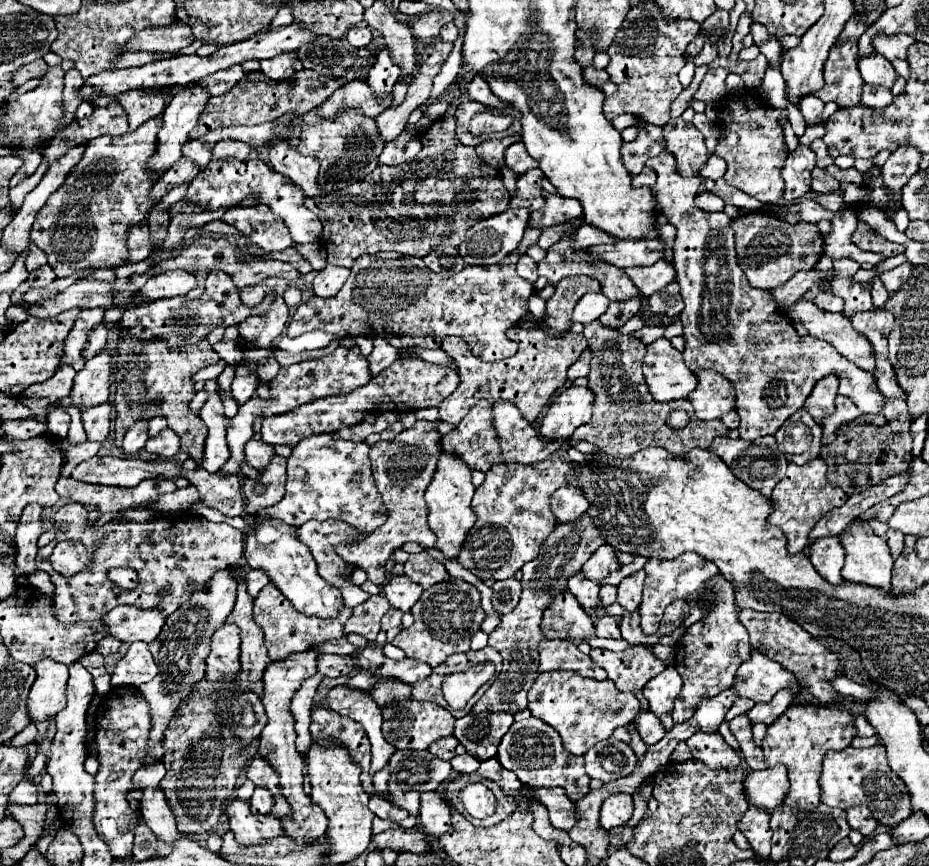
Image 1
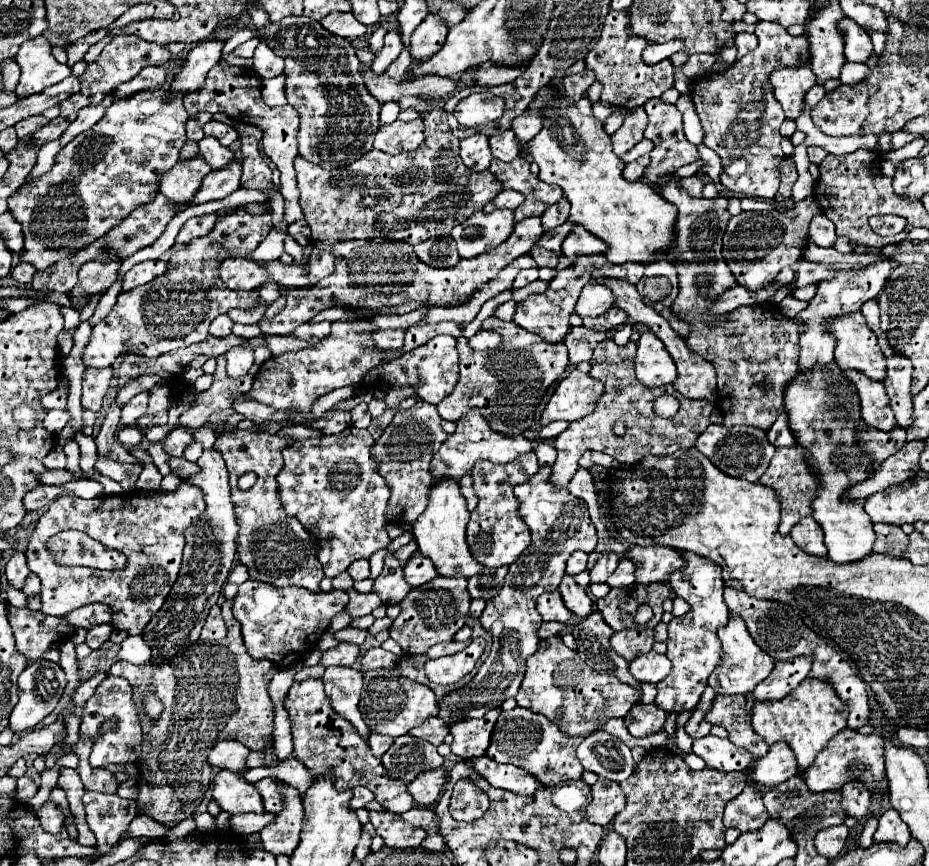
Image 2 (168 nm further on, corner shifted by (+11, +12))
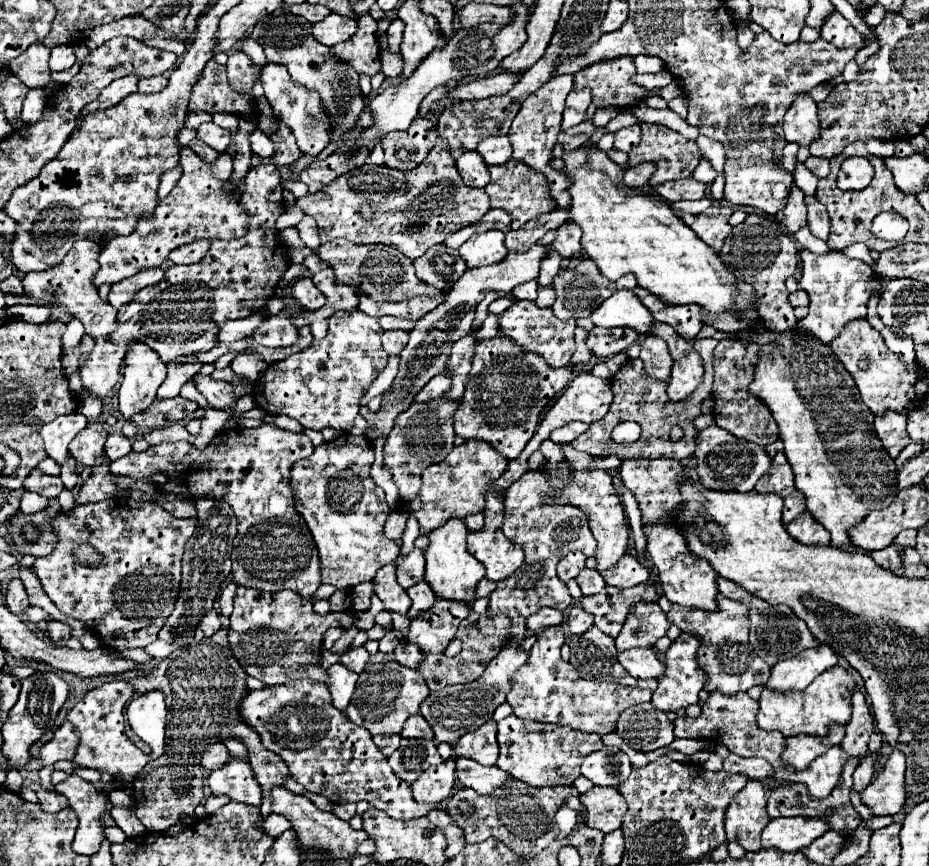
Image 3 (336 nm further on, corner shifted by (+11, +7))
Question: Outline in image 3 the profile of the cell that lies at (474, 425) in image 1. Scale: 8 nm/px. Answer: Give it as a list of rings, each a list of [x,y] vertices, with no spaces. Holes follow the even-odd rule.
[[[465,441],[463,445],[455,447],[445,463],[429,465],[423,471],[423,487],[419,491],[419,497],[407,503],[409,513],[419,521],[421,535],[431,533],[433,529],[441,527],[445,521],[457,517],[465,519],[467,515],[481,513],[485,509],[485,495],[489,485],[507,469],[507,459],[501,459],[493,447],[485,445],[485,441]]]

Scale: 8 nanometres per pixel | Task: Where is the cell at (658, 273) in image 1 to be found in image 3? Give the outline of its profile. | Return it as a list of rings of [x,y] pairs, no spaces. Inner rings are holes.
[[[579,263],[575,267],[569,267],[569,269],[561,269],[555,279],[553,279],[553,285],[551,285],[557,293],[557,299],[553,303],[553,315],[557,315],[559,319],[583,319],[587,317],[591,311],[595,311],[603,301],[601,299],[607,299],[611,297],[611,293],[615,291],[621,291],[621,289],[635,289],[637,287],[637,281],[635,281],[635,275],[627,273],[623,275],[621,279],[617,279],[615,283],[607,281],[595,267],[595,263]],[[583,299],[595,299],[595,301],[583,301]]]

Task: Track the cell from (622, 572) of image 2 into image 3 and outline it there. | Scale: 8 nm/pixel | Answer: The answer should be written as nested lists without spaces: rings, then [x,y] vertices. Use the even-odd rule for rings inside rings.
[[[625,553],[621,561],[617,561],[617,565],[611,567],[609,571],[601,571],[601,575],[607,581],[607,585],[613,585],[617,589],[635,587],[649,579],[649,571],[629,553]]]

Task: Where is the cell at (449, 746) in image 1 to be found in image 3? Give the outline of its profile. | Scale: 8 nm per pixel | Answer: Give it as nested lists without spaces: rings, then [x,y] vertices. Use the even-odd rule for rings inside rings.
[[[411,715],[405,721],[401,735],[405,739],[433,739],[433,729],[429,727],[429,723],[425,723],[421,715]]]

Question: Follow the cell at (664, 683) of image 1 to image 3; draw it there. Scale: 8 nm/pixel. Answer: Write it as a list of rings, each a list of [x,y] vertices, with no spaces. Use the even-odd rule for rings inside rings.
[[[627,649],[617,653],[617,659],[635,679],[659,679],[665,673],[653,649]]]

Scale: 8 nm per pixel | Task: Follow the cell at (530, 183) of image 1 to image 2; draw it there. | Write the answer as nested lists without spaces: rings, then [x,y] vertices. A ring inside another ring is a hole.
[[[501,190],[483,210],[497,210],[497,208],[515,210],[523,200],[525,200],[525,196],[519,194],[519,192],[515,192],[515,190]]]

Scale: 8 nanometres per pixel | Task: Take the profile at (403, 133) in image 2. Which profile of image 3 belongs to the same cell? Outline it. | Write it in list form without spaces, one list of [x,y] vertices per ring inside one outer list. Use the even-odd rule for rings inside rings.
[[[415,119],[407,131],[389,133],[381,145],[385,165],[391,169],[413,169],[425,161],[437,141],[435,123],[431,119]]]

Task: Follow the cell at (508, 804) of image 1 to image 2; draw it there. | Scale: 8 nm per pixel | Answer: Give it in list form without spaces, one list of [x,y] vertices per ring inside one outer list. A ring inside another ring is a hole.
[[[459,780],[451,794],[451,816],[455,820],[473,822],[489,808],[489,796],[473,784],[473,780]]]

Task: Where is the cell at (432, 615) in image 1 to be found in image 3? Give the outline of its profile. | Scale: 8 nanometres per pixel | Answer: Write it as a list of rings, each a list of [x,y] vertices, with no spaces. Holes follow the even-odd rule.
[[[437,599],[437,603],[421,615],[421,619],[411,621],[409,643],[417,643],[425,655],[443,653],[445,647],[453,641],[459,623],[467,617],[469,607],[463,603],[453,603],[445,599]]]

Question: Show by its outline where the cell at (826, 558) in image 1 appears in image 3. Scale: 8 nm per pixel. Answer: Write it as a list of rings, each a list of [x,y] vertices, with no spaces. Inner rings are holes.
[[[809,511],[797,515],[789,525],[787,531],[791,537],[803,545],[829,545],[829,531],[813,519]]]

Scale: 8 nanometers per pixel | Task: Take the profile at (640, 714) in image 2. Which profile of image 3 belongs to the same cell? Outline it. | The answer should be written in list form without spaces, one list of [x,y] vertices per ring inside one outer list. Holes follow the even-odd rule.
[[[651,703],[629,707],[617,721],[615,733],[635,751],[647,753],[673,743],[673,723]]]

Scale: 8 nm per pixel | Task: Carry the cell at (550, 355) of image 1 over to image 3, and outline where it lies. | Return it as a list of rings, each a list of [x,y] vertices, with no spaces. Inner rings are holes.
[[[505,337],[475,343],[473,367],[453,429],[463,439],[485,439],[505,459],[515,459],[533,437],[543,407],[563,391],[573,377],[569,367],[553,369],[539,355],[521,351]]]

